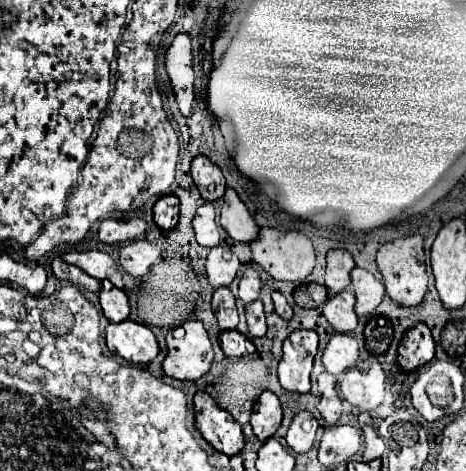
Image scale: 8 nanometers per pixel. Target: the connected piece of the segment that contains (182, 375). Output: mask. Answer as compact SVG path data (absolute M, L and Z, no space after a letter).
M185 321L181 325L187 333L183 339L167 335L167 357L163 373L179 381L197 381L203 377L213 361L213 347L201 321Z

